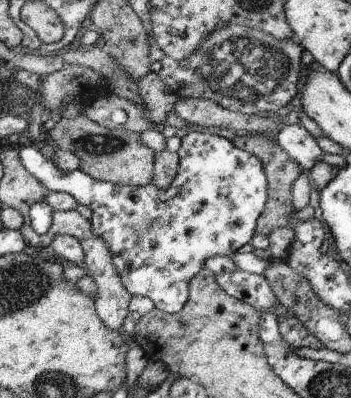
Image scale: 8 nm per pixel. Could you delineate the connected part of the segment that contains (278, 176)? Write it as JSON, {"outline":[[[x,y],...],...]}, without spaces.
{"outline":[[[261,132],[245,136],[239,133],[233,142],[239,149],[255,154],[264,165],[264,172],[268,179],[268,198],[264,210],[257,220],[256,233],[268,236],[275,228],[287,226],[290,217],[296,212],[292,202],[292,185],[301,173],[299,164],[279,145],[275,136],[268,137]]]}

